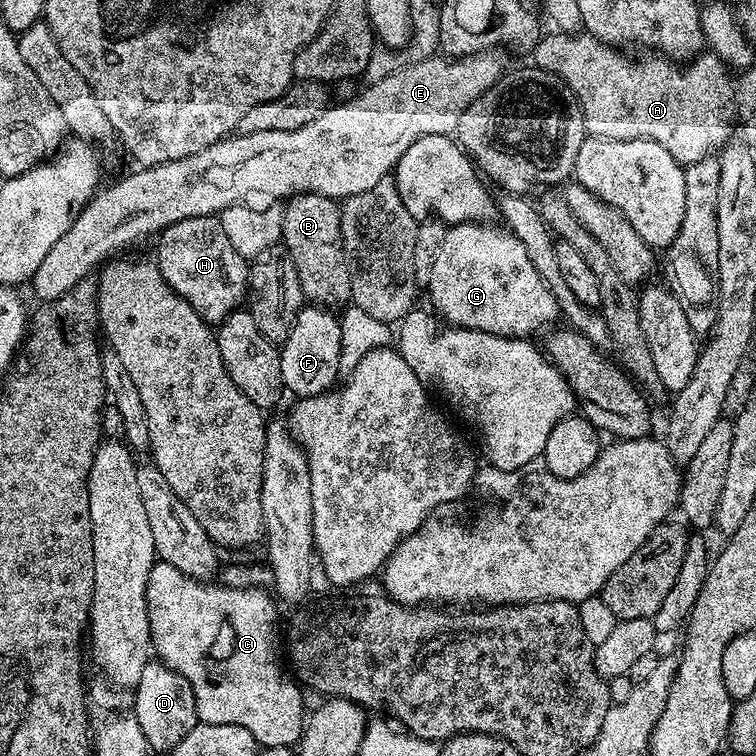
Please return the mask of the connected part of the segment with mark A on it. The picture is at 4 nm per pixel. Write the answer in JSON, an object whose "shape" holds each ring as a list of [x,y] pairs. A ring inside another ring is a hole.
{"shape":[[[557,30],[550,32],[549,36],[548,33],[541,35],[538,43],[532,47],[530,53],[531,63],[535,67],[555,74],[572,91],[574,98],[580,103],[582,118],[584,119],[584,130],[587,135],[597,136],[598,138],[610,138],[611,140],[649,140],[650,142],[658,142],[658,146],[662,146],[682,166],[715,157],[737,135],[736,119],[734,118],[734,84],[730,84],[730,77],[732,77],[733,73],[730,71],[729,65],[724,63],[713,51],[705,51],[691,62],[681,66],[677,61],[670,60],[668,57],[659,54],[644,54],[641,55],[644,56],[641,60],[631,60],[628,57],[631,55],[625,54],[621,49],[612,48],[609,44],[598,42],[593,36],[587,34],[572,35]]]}

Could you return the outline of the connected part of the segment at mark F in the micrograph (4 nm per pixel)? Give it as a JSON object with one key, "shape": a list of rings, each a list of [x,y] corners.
{"shape":[[[323,306],[301,308],[290,334],[278,349],[281,360],[281,382],[289,393],[293,392],[293,397],[317,396],[329,391],[341,375],[342,330],[337,313]]]}

